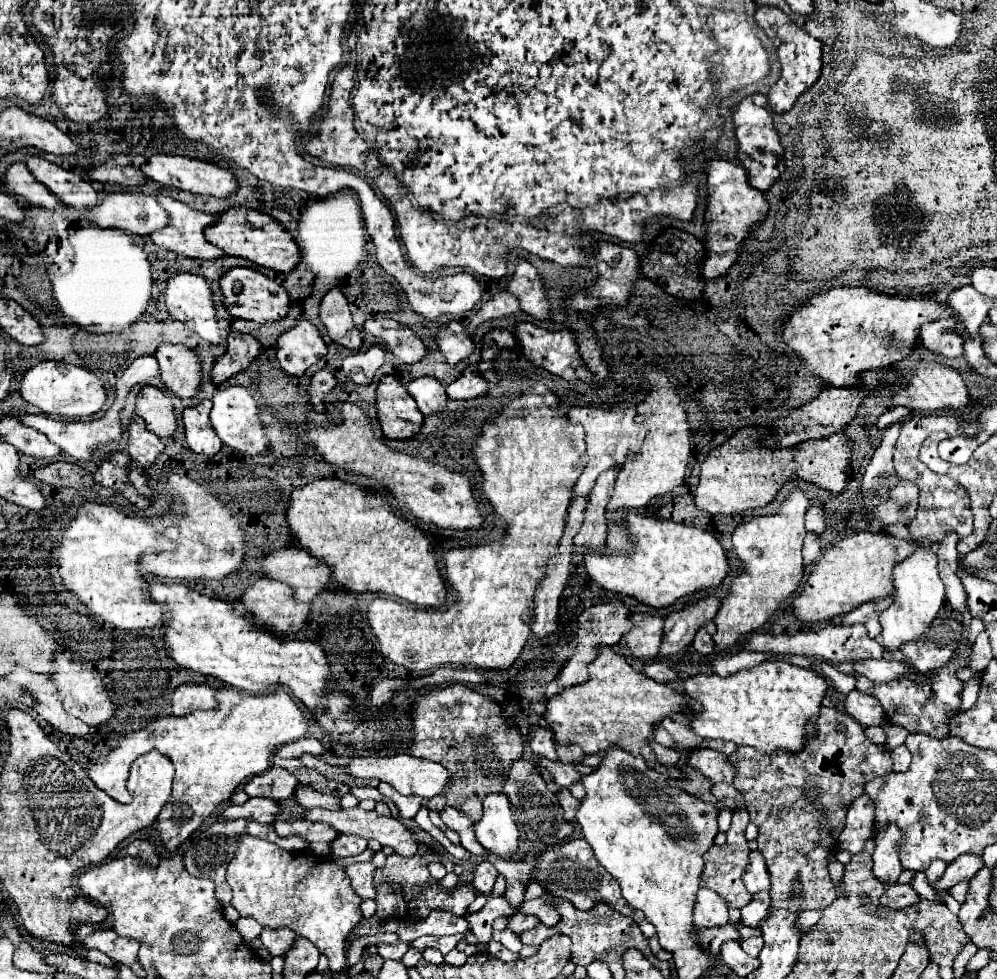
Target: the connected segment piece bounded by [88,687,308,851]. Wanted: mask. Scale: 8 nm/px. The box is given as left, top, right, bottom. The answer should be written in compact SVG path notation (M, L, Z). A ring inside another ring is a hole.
M282 687L276 689L272 695L248 695L242 691L216 691L216 699L220 699L218 709L212 711L194 711L192 715L184 717L162 717L152 723L148 723L144 729L138 731L138 735L130 733L124 737L124 741L106 757L100 757L92 769L88 771L90 779L96 783L98 789L102 789L106 795L116 799L118 803L126 803L126 779L128 779L128 763L132 763L132 757L140 757L142 753L148 753L152 749L160 751L162 755L168 755L176 767L174 785L172 785L172 799L166 801L162 807L162 813L158 815L156 827L160 831L160 839L168 851L174 851L182 841L186 841L222 801L230 799L230 795L236 791L236 787L246 781L248 777L260 775L272 765L272 755L276 753L276 747L298 741L308 731L308 719L296 699L286 693Z

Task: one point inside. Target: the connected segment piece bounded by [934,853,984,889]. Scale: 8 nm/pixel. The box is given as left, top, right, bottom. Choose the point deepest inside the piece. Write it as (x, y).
(965, 867)

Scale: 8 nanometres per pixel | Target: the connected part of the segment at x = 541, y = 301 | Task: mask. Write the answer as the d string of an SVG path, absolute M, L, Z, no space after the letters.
M518 259L516 271L504 289L520 301L522 311L526 311L528 315L536 319L550 317L550 303L546 301L546 295L542 291L540 277L526 259Z

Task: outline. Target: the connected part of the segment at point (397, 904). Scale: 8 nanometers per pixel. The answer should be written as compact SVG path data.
M418 843L418 851L416 855L404 859L396 853L388 855L384 867L378 867L374 871L374 889L376 893L376 913L368 919L362 919L360 925L366 927L376 927L382 921L424 921L434 909L440 911L450 911L450 913L460 913L460 909L450 901L450 889L444 889L442 885L438 885L438 881L430 876L428 865L422 861L424 855L428 855L428 845L426 843Z

